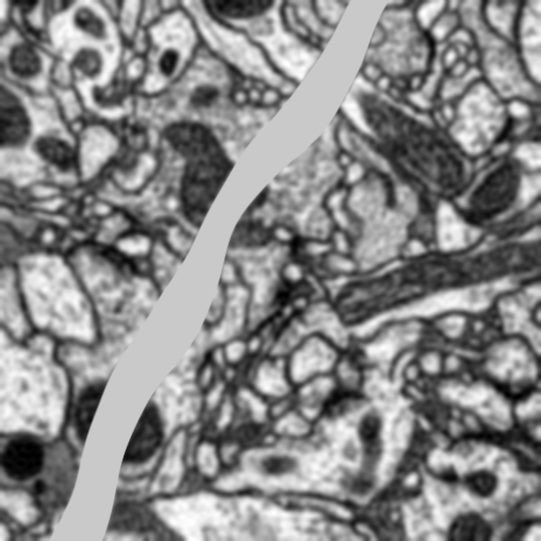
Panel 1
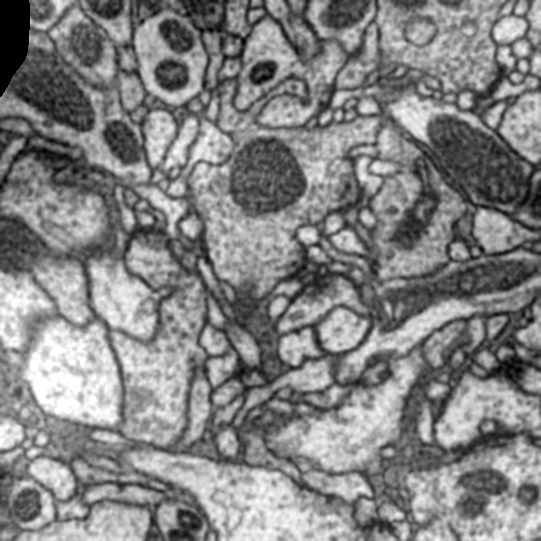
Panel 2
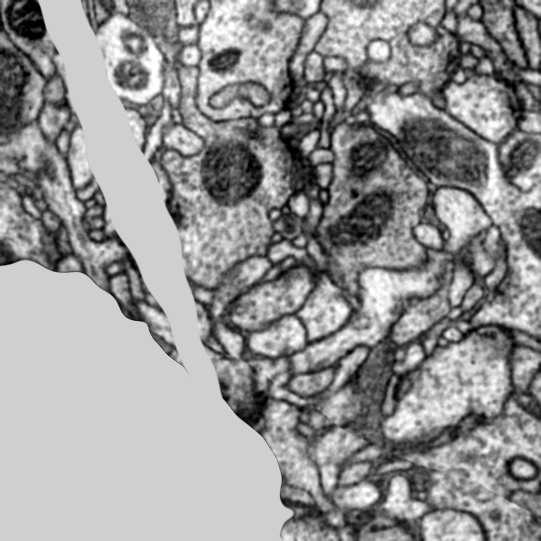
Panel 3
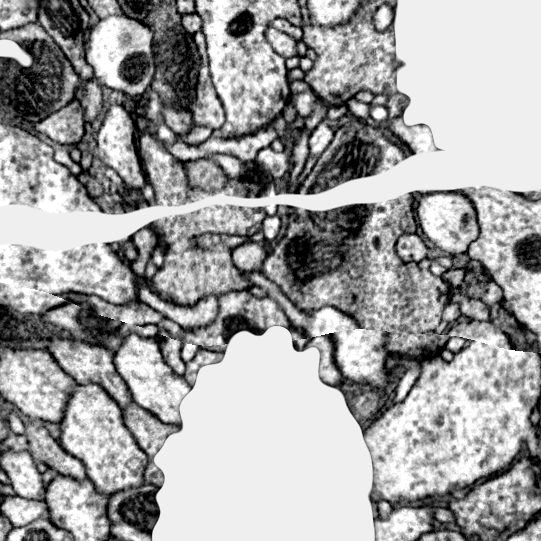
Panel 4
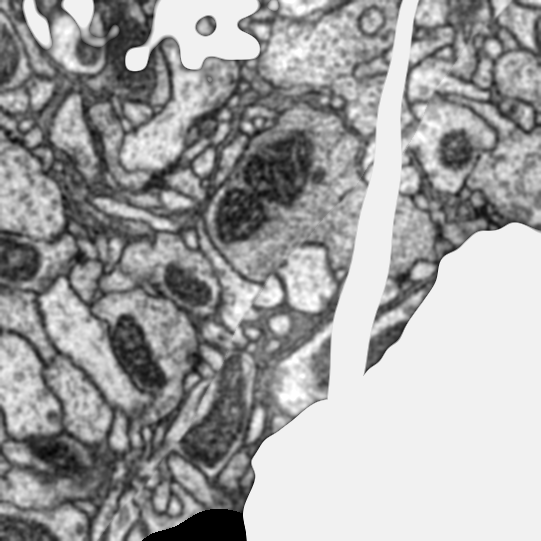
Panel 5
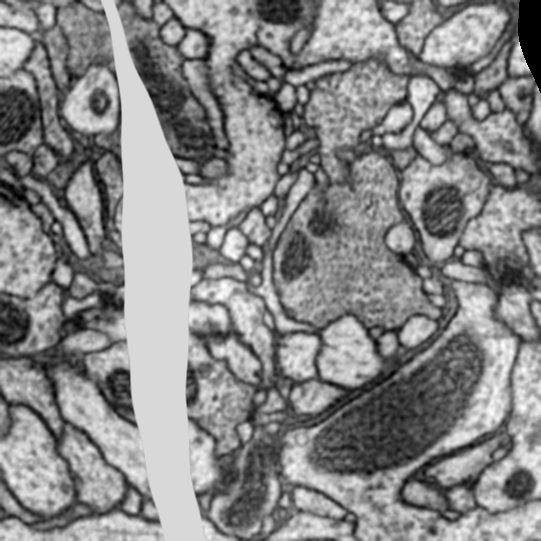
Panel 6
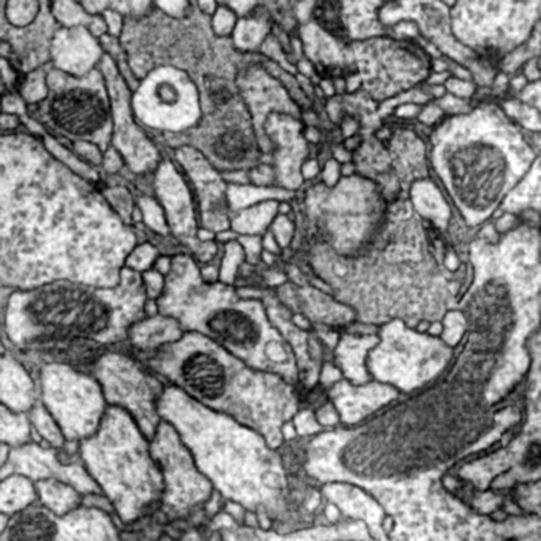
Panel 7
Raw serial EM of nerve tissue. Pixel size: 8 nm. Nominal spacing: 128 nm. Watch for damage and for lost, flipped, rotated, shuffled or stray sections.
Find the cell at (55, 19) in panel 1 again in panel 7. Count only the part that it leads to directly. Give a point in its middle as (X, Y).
(176, 117)

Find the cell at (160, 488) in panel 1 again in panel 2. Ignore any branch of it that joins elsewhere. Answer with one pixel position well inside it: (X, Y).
(200, 408)

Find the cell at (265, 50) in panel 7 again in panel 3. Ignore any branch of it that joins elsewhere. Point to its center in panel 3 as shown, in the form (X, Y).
(315, 66)

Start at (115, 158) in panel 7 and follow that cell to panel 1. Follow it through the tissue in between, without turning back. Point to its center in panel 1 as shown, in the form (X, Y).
(62, 71)

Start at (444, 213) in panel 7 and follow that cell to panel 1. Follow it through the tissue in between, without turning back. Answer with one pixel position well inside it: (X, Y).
(415, 247)

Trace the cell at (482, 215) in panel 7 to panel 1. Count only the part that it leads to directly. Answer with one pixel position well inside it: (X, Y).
(455, 234)

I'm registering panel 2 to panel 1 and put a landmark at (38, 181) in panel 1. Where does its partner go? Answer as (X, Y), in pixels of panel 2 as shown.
(97, 163)

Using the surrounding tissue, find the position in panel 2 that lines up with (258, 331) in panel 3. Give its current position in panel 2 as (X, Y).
(292, 338)

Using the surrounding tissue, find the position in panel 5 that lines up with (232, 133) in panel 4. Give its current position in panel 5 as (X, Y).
(175, 110)

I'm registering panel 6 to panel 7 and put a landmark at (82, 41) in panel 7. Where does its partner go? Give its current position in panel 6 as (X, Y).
(21, 46)

